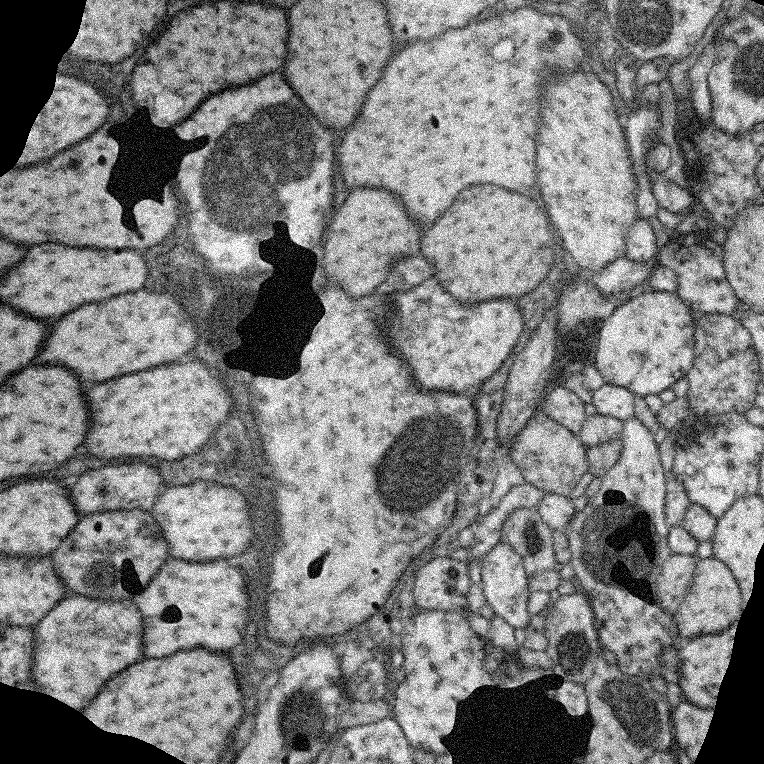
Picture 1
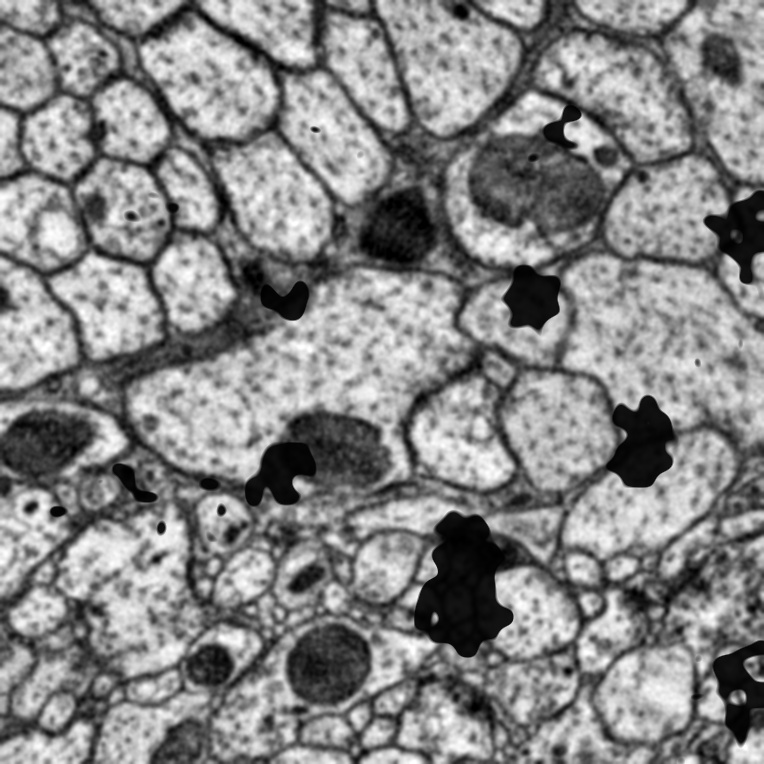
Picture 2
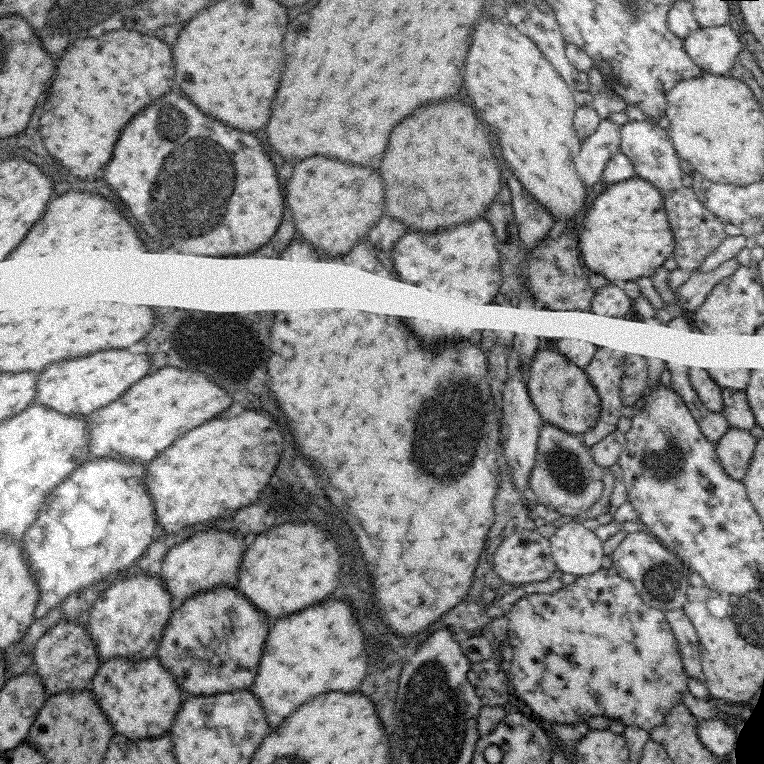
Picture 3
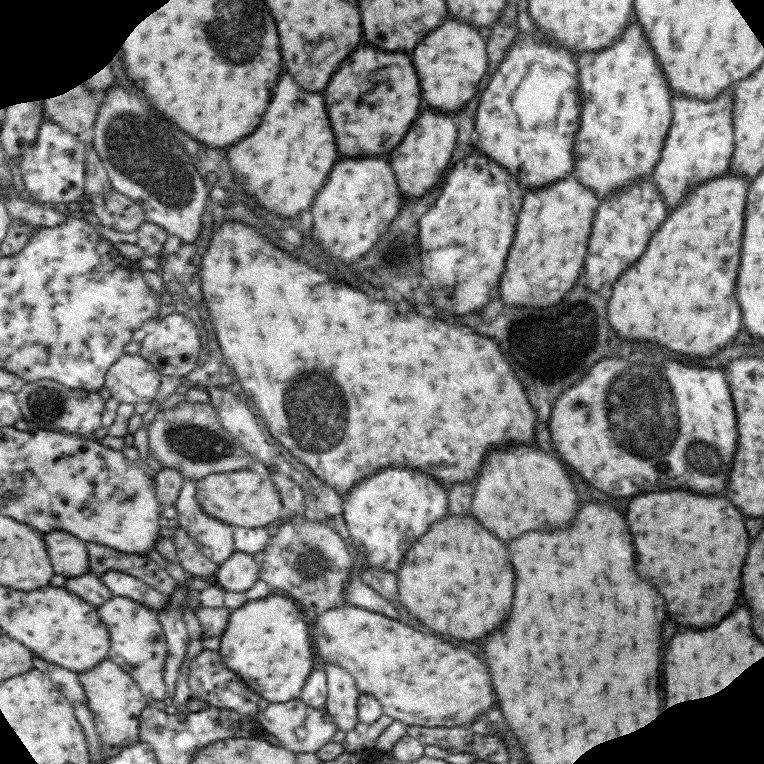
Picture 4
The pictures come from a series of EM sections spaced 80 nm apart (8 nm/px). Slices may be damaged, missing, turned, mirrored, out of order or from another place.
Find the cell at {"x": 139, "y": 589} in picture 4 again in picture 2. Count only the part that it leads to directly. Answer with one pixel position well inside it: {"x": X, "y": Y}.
{"x": 392, "y": 703}

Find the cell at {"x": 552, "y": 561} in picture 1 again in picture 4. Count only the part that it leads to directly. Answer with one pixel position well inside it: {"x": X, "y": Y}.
{"x": 190, "y": 438}

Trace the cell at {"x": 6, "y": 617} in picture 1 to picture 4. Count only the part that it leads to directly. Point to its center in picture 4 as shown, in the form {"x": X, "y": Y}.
{"x": 399, "y": 13}

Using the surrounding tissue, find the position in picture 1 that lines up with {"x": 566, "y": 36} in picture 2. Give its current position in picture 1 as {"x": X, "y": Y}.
{"x": 138, "y": 75}

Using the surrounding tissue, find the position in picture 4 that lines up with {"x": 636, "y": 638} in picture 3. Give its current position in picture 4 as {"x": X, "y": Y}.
{"x": 34, "y": 343}

